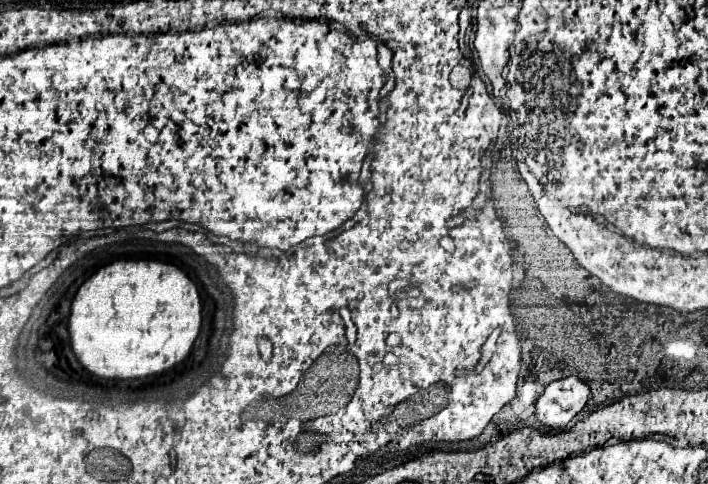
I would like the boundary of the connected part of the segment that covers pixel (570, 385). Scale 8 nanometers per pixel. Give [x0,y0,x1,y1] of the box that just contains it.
[536,376,590,428]

